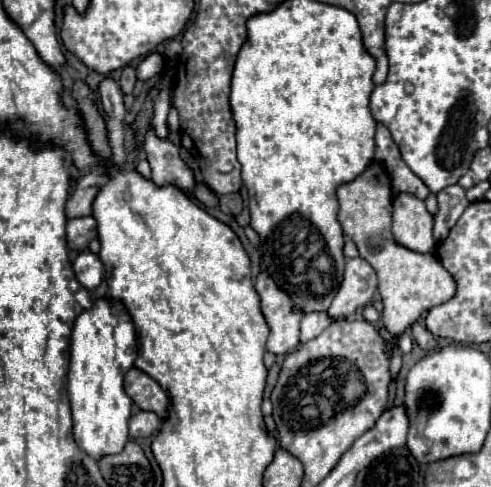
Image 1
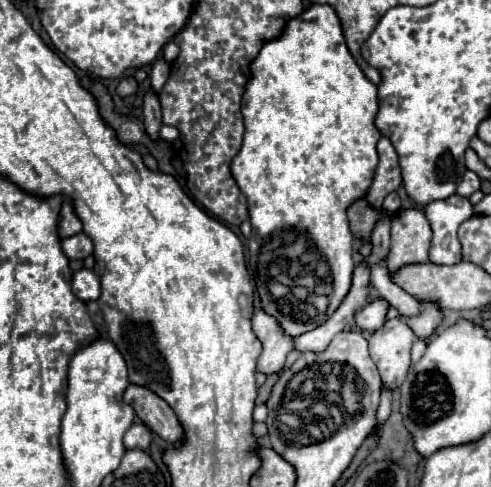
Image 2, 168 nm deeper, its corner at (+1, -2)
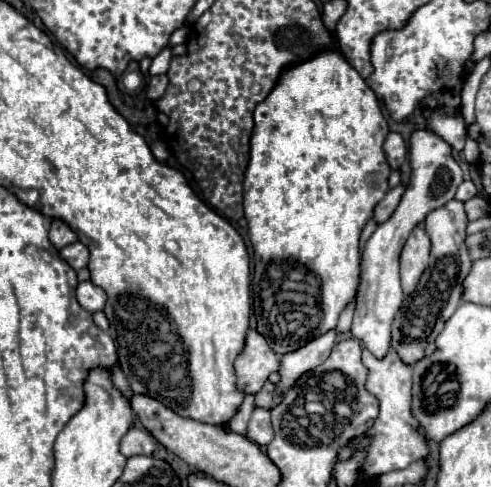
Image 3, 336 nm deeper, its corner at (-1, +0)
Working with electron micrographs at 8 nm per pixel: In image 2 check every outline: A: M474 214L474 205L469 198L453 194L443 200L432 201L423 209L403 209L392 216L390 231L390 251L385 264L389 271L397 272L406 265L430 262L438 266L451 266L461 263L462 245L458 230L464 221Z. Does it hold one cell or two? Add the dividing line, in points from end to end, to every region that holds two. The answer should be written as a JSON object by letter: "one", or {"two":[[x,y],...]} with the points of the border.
{"A":{"two":[[423,209],[424,216],[431,230],[428,250],[430,261]]}}

